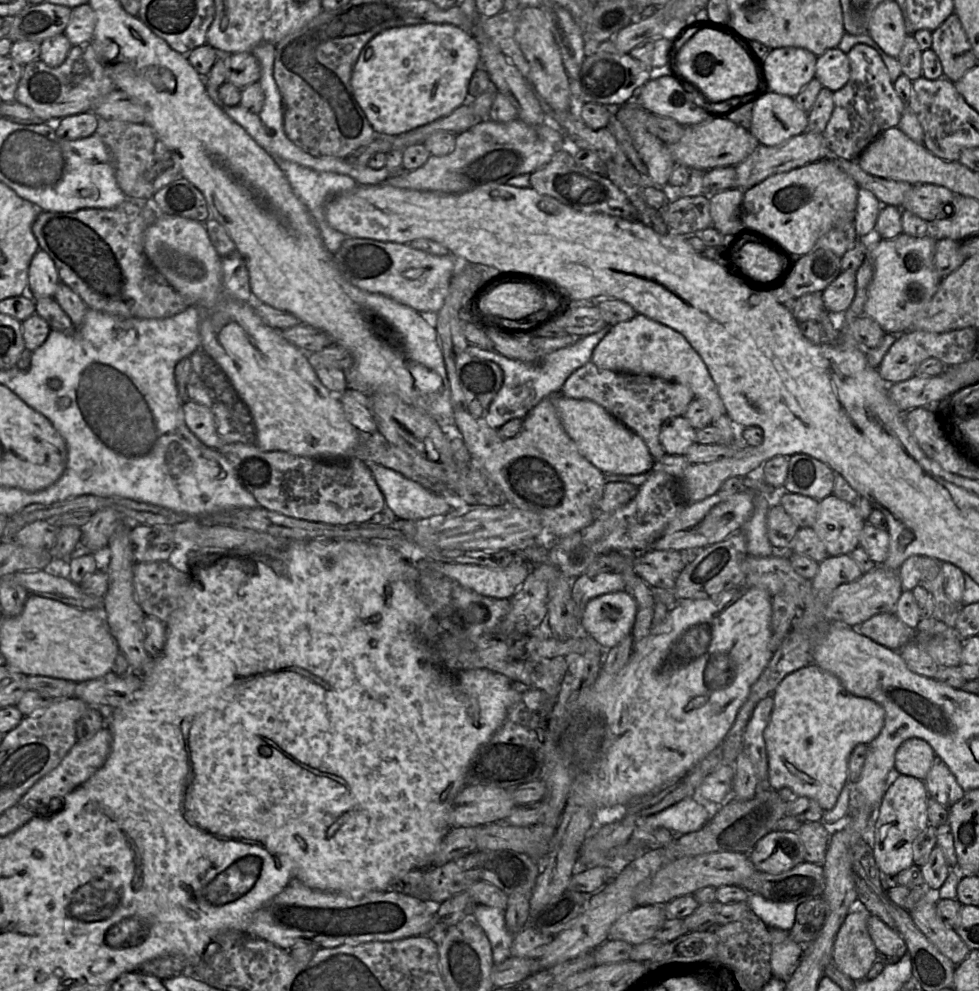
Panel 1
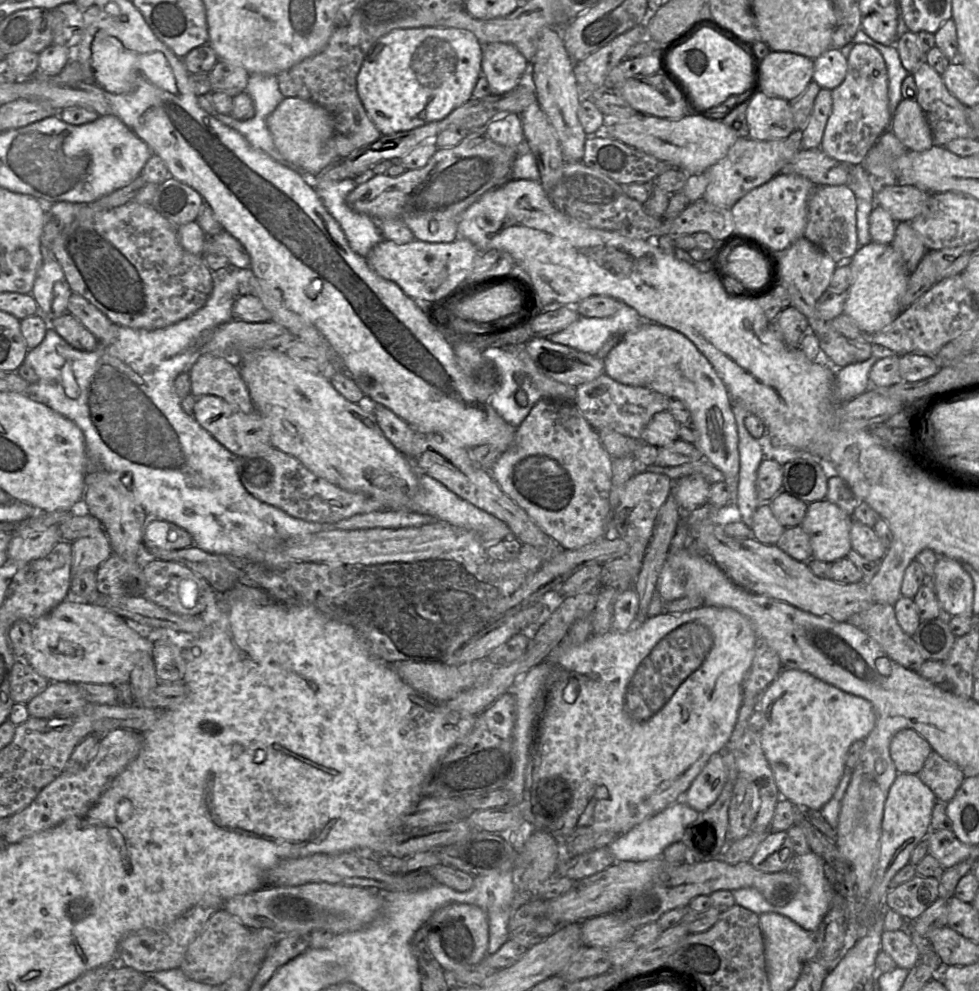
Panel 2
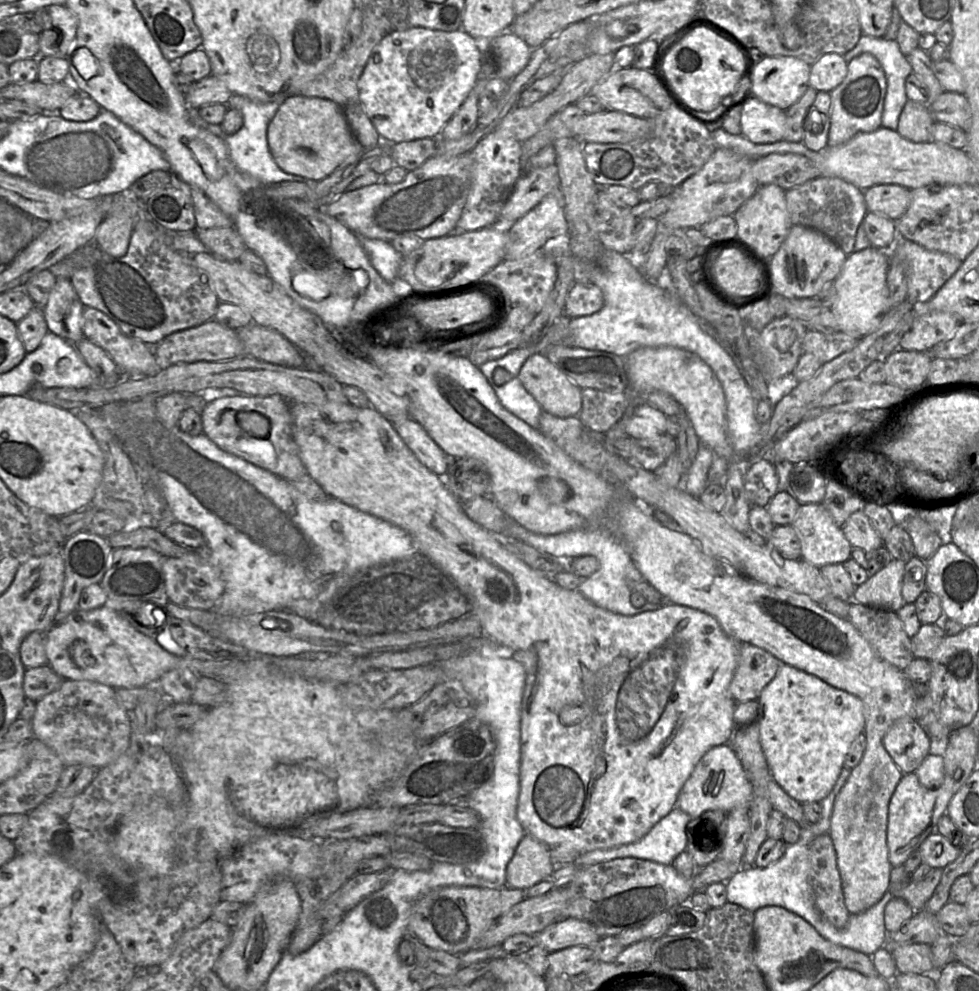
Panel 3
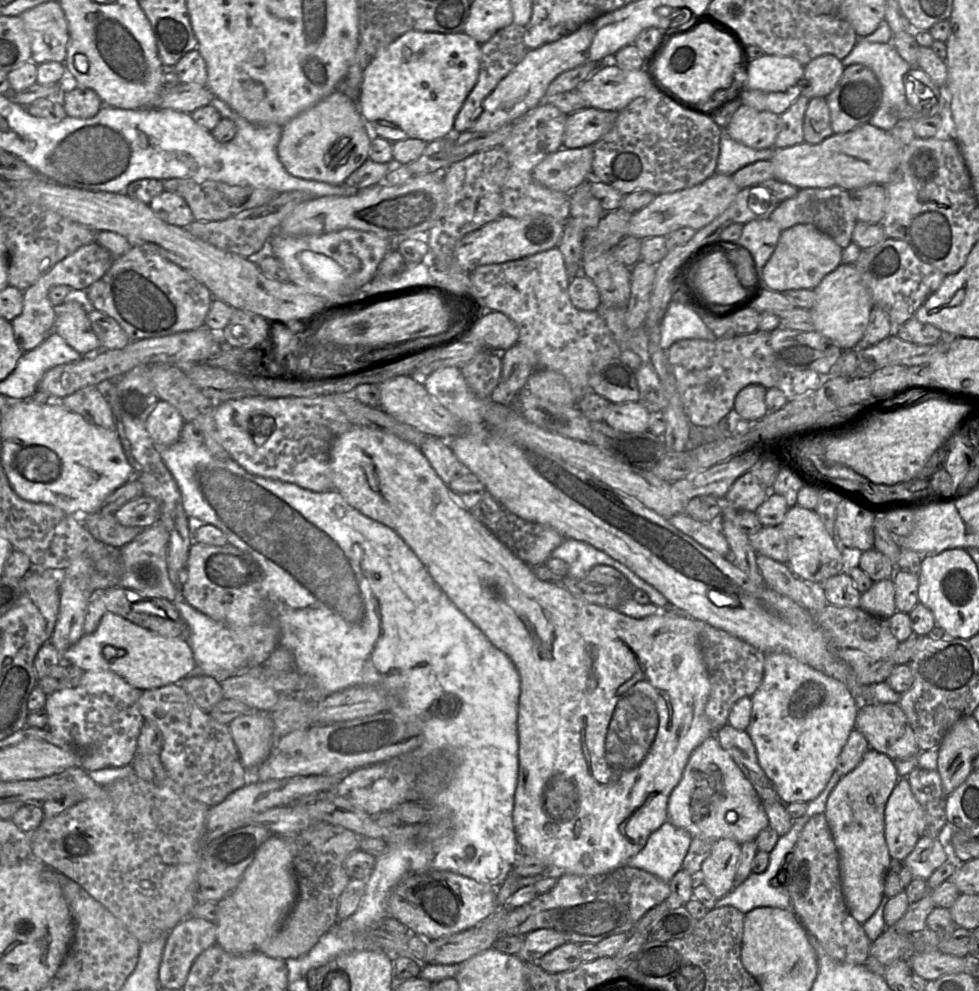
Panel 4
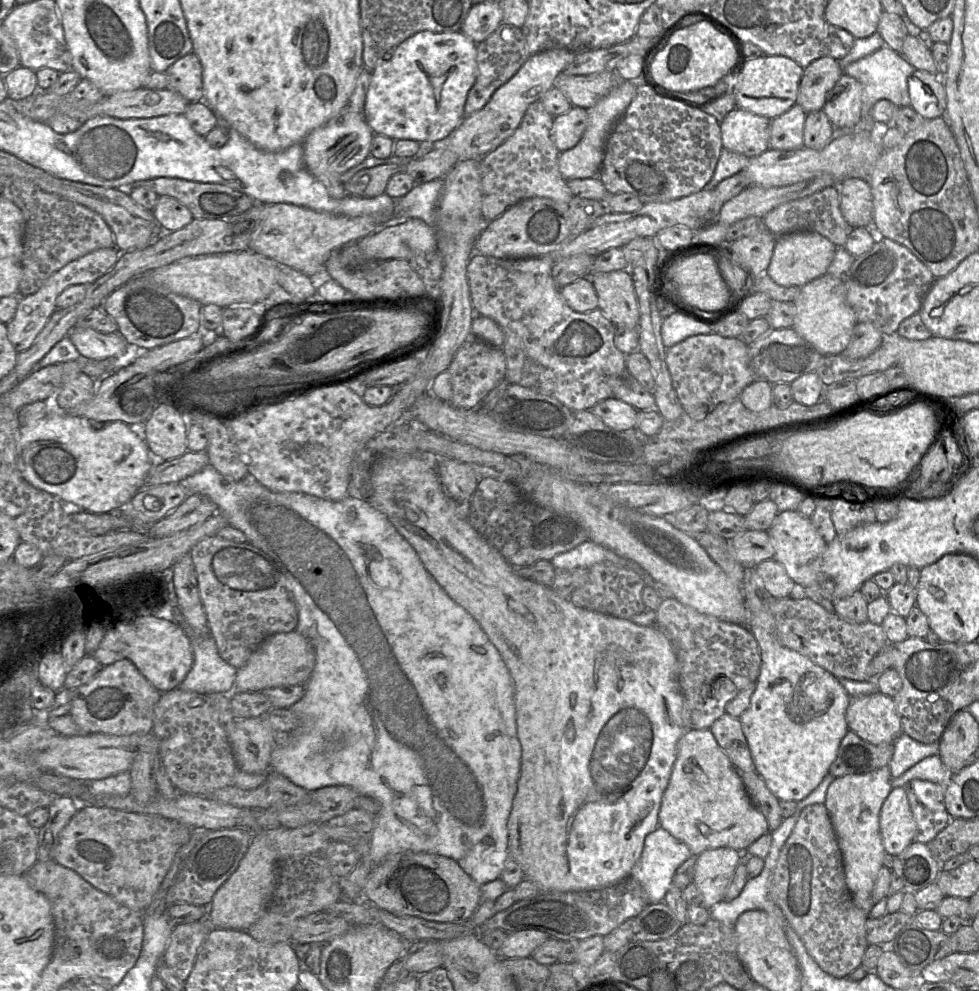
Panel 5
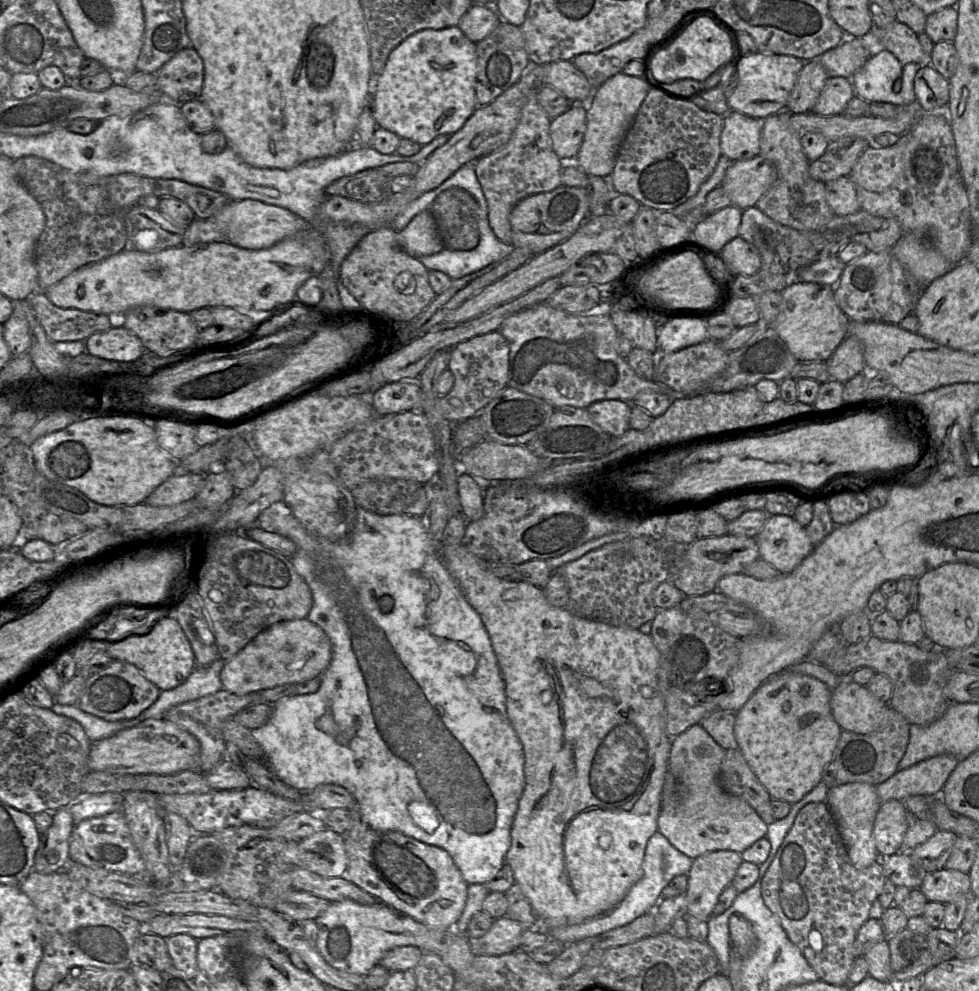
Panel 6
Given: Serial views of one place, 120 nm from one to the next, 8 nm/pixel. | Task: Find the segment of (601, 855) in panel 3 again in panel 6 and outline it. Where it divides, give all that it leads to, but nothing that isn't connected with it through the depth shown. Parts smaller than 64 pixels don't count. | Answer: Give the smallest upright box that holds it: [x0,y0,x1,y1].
[545,831,693,944]

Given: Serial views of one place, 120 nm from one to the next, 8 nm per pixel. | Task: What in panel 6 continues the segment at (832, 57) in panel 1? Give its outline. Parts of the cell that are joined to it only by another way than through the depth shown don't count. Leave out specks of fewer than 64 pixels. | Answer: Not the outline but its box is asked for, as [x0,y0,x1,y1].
[786,61,829,113]

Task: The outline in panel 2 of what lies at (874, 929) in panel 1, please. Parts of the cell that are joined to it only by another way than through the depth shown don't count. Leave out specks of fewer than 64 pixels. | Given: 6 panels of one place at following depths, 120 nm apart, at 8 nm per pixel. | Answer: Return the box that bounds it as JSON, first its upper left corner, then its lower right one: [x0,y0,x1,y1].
[881,928,919,970]

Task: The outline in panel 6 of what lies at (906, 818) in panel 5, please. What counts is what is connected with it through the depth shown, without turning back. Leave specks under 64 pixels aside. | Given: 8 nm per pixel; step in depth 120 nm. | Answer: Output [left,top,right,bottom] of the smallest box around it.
[873,799,907,856]

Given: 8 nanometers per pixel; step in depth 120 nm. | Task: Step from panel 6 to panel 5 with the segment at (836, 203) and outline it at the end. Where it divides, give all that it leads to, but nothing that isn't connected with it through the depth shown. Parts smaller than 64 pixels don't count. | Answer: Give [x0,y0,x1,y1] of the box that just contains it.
[836,178,873,228]

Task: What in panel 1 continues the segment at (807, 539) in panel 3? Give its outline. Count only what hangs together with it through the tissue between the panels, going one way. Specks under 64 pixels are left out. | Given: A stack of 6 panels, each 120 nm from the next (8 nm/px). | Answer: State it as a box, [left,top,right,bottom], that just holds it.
[812,494,865,556]

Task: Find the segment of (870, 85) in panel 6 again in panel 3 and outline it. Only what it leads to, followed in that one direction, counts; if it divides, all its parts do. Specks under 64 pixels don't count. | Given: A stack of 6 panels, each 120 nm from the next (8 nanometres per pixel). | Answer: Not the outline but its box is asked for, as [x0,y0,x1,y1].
[843,34,913,130]

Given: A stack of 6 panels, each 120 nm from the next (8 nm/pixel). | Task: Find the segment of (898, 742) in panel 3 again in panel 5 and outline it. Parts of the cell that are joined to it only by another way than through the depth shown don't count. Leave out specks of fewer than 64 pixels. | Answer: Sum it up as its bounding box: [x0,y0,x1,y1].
[846,691,903,745]

